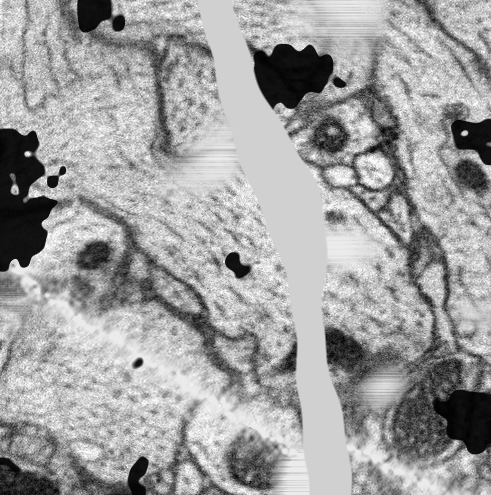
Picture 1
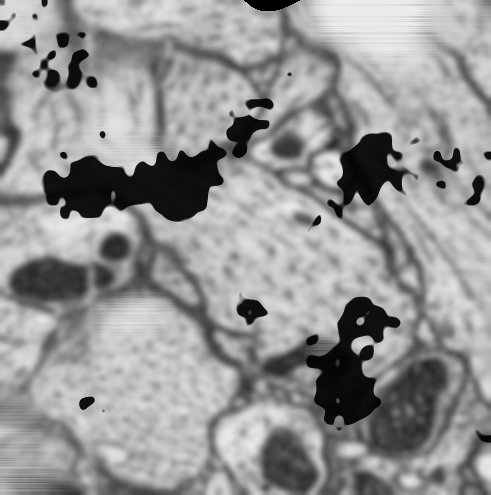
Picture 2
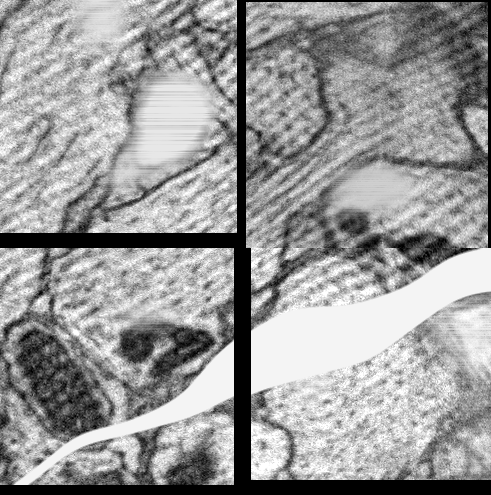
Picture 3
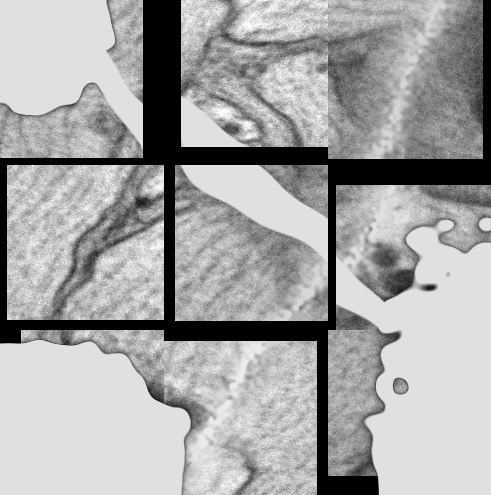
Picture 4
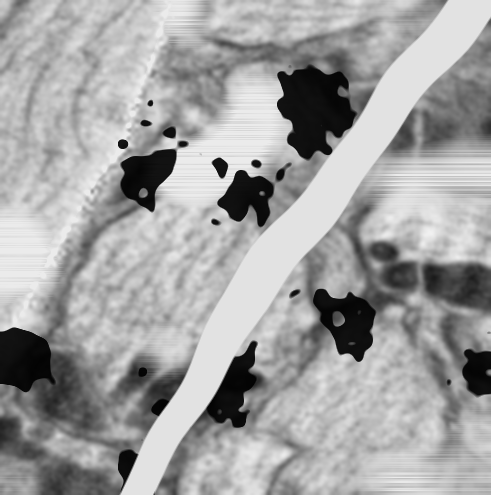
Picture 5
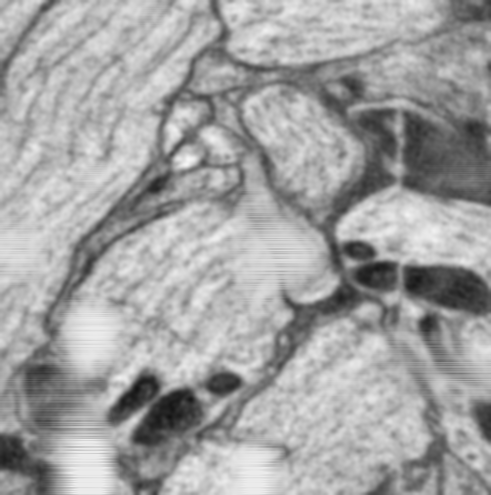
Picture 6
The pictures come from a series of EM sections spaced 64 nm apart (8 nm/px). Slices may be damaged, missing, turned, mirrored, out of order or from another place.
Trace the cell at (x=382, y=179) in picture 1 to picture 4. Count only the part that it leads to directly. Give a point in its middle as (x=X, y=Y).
(x=156, y=183)

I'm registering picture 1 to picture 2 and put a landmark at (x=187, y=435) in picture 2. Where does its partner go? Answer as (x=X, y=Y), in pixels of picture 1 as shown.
(x=162, y=434)

